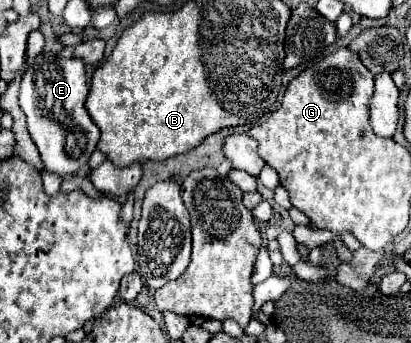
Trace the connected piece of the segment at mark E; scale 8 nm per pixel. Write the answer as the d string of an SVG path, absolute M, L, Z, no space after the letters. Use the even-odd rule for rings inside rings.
M40 53L22 77L18 103L26 115L30 137L40 151L44 171L56 173L62 179L76 175L78 169L88 163L100 137L98 127L84 107L86 97L86 69L84 63L76 59L62 59L54 53Z

